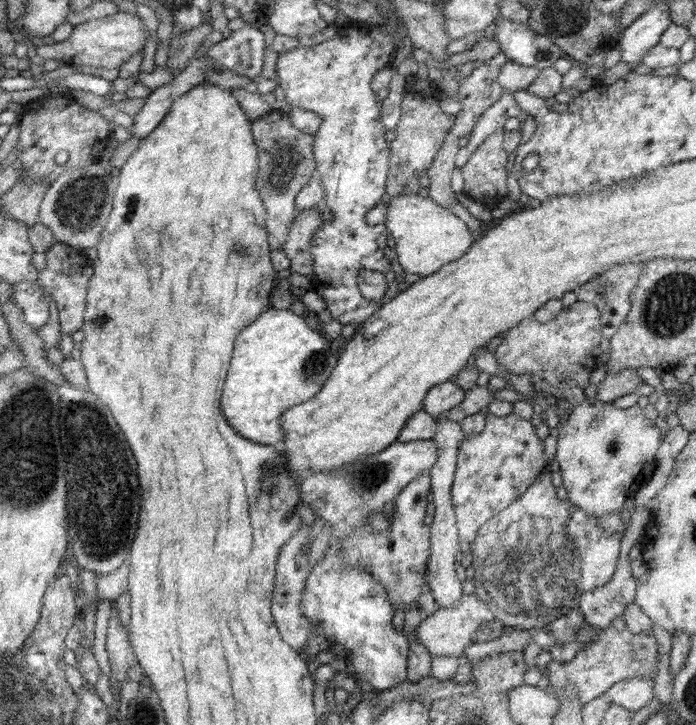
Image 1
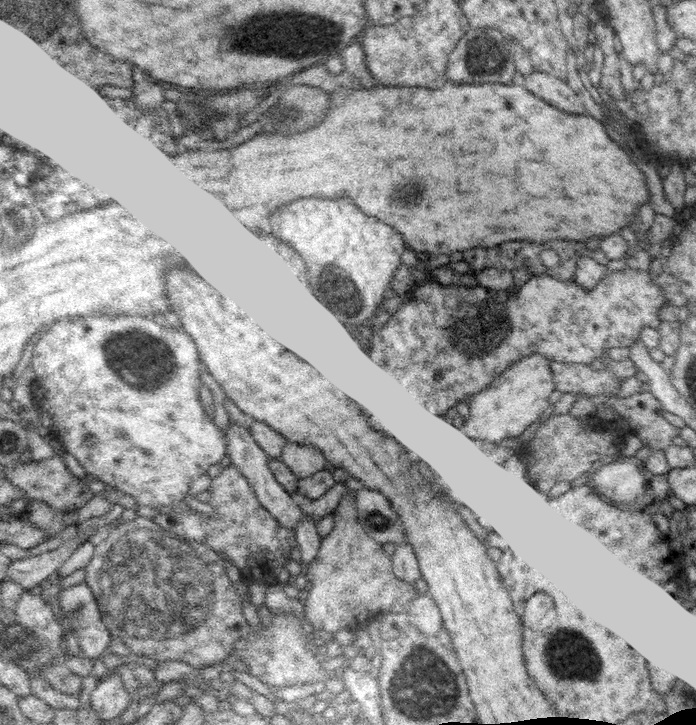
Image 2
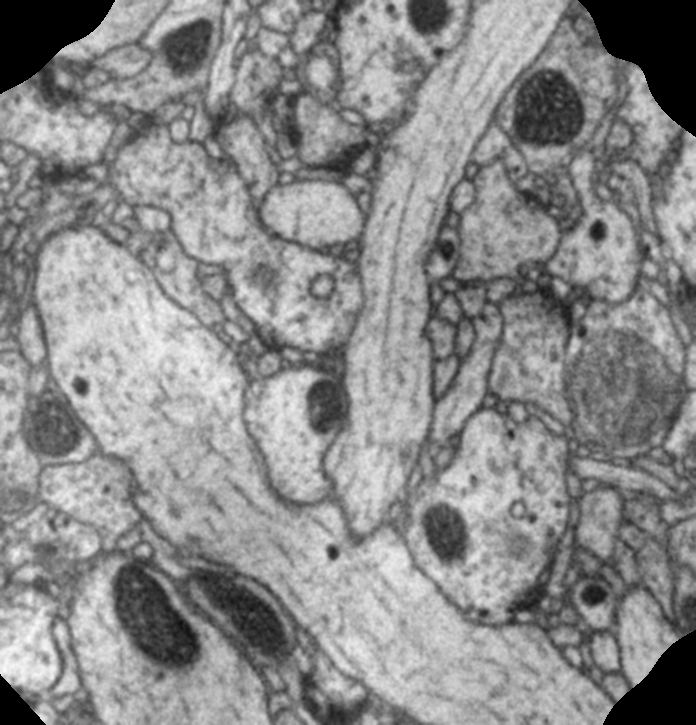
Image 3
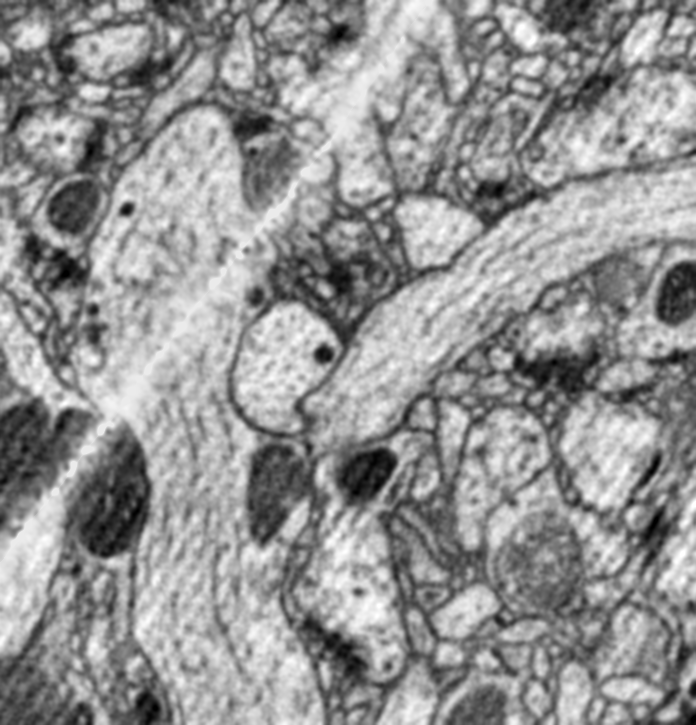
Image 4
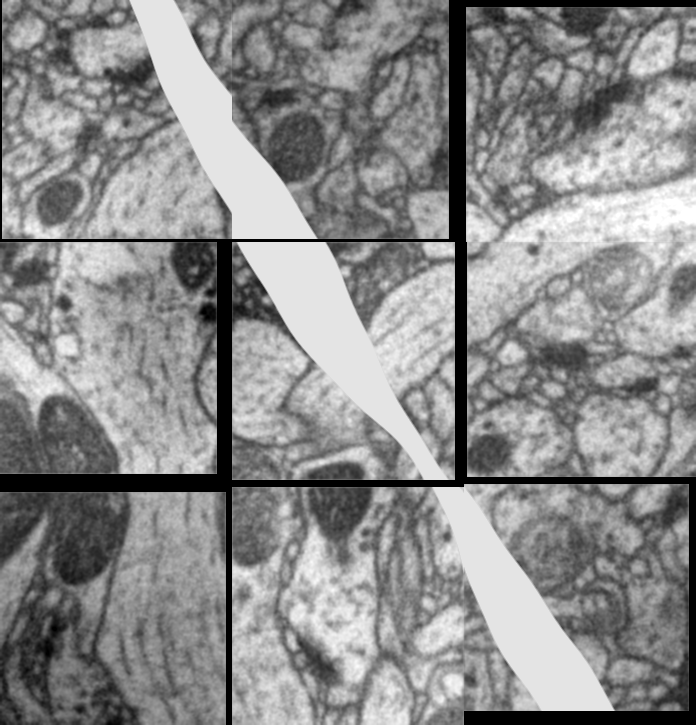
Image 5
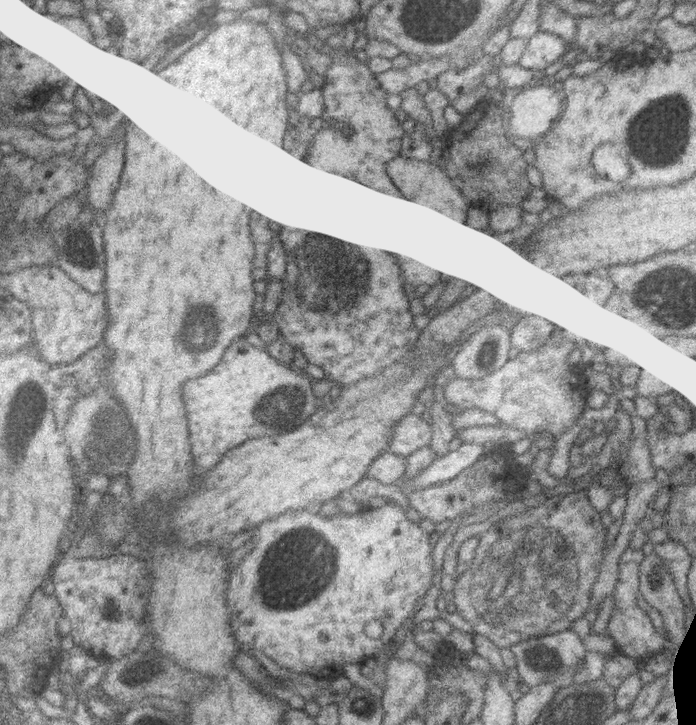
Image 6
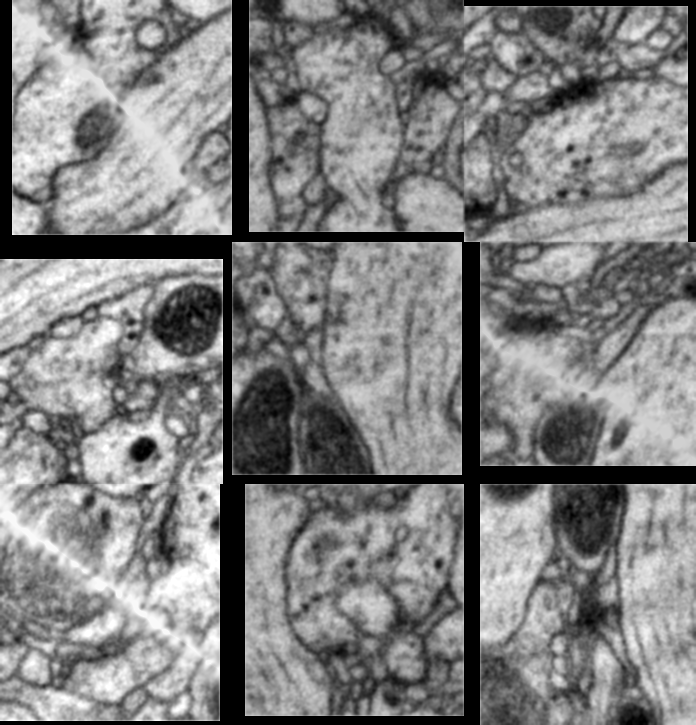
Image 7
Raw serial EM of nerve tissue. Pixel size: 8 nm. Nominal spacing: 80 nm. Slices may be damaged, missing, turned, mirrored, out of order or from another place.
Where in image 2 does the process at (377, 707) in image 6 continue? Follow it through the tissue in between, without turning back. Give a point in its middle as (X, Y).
(3, 442)

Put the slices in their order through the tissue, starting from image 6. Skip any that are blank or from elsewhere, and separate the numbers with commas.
6, 2, 3, 7, 1, 4, 5

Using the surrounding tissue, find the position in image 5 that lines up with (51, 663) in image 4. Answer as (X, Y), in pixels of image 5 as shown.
(12, 694)

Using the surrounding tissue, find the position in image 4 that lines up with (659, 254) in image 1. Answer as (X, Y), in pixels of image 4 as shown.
(665, 246)

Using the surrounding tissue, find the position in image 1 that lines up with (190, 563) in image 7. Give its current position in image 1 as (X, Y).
(672, 572)

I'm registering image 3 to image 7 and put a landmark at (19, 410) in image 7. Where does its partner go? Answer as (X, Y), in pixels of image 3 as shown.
(483, 288)

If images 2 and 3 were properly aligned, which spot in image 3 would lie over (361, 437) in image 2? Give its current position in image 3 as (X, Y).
(384, 307)

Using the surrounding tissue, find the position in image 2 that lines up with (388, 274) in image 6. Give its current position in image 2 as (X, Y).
(482, 385)

